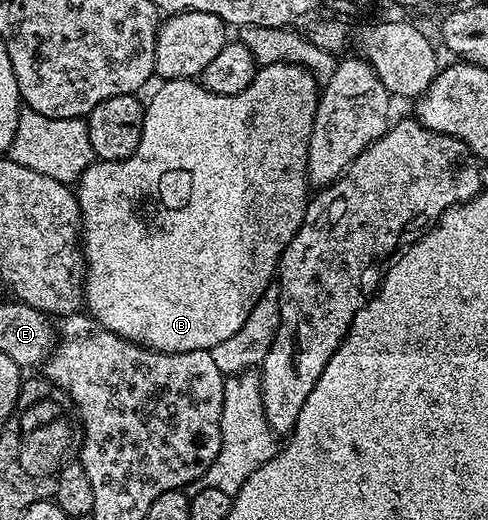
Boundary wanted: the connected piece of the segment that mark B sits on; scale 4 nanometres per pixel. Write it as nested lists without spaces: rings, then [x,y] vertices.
[[[288,63],[263,65],[255,73],[252,83],[240,95],[216,95],[194,79],[162,81],[159,89],[145,102],[144,127],[140,143],[130,157],[122,161],[99,161],[82,170],[76,182],[78,212],[81,224],[86,224],[84,241],[84,305],[89,316],[108,331],[120,335],[125,341],[134,341],[144,349],[161,353],[184,351],[213,351],[217,345],[230,339],[244,327],[244,319],[275,280],[278,260],[288,243],[300,231],[308,204],[308,143],[312,139],[314,116],[318,106],[320,81],[306,68]]]

